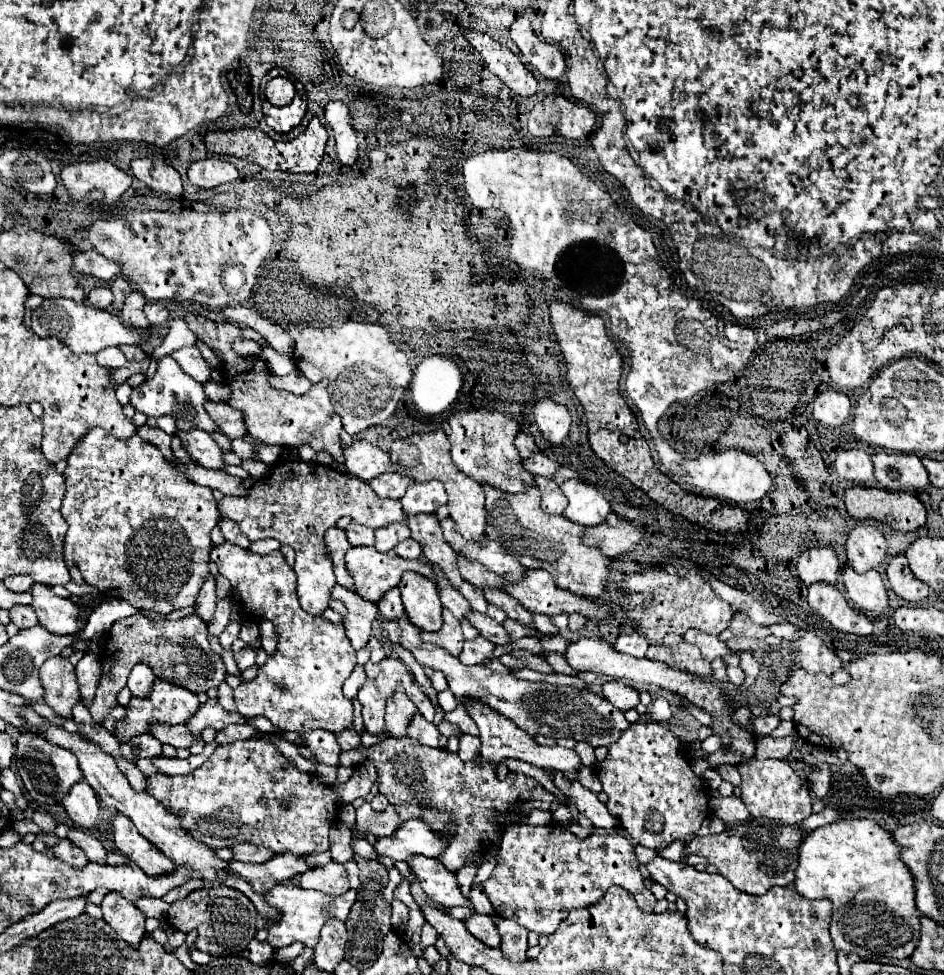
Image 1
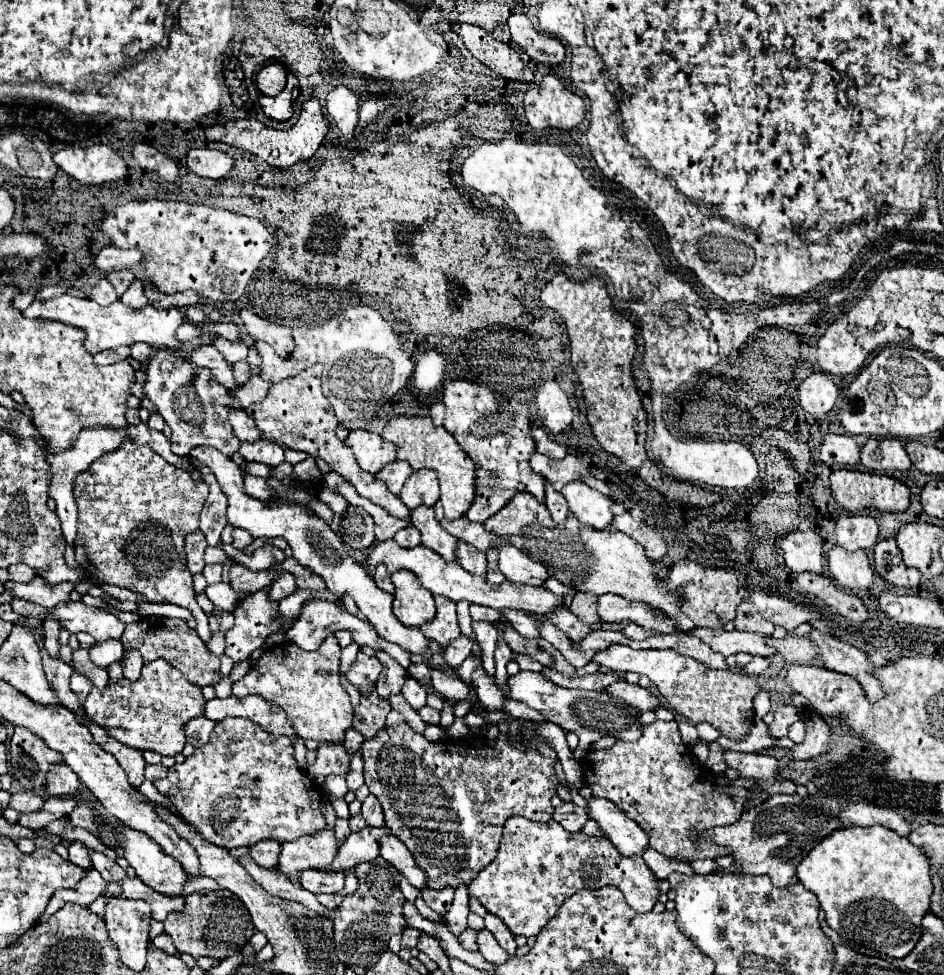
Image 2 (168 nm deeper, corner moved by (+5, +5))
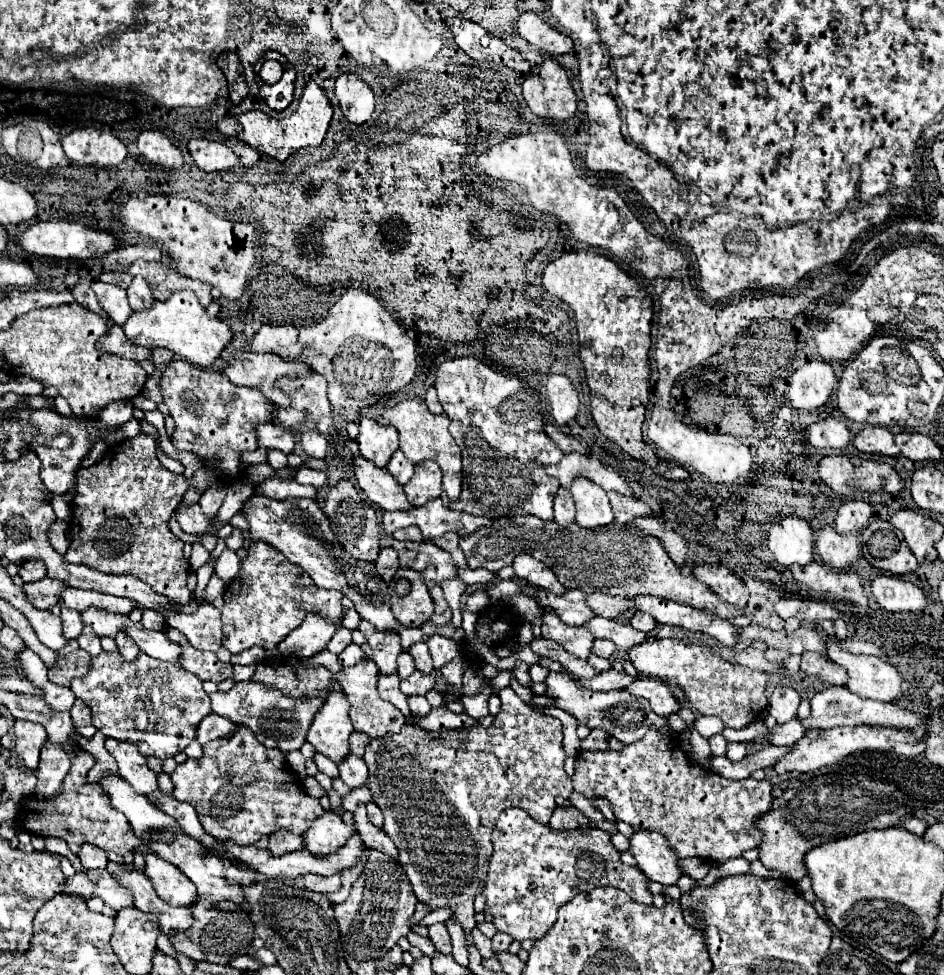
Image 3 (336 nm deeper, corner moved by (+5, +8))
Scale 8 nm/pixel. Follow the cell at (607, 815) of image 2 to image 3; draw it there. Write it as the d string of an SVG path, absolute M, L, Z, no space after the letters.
M634 830L628 852L636 858L638 868L654 882L670 886L682 876L676 854L672 848L668 848L668 842L658 832Z

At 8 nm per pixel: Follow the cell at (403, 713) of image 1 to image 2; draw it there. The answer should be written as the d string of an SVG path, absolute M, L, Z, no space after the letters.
M376 651L376 657L382 663L382 673L380 673L380 679L376 683L376 689L378 689L378 695L382 699L388 699L392 693L400 691L400 687L404 685L408 675L406 675L406 669L402 669L388 653Z

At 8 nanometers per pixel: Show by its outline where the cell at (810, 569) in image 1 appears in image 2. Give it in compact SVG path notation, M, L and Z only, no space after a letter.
M790 531L782 537L780 549L792 573L822 573L822 537L816 531Z

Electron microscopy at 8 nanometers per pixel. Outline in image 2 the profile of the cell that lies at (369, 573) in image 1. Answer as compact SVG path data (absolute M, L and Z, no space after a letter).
M394 539L382 541L368 551L366 565L376 567L380 563L386 565L390 573L400 571L400 569L408 569L408 571L416 573L416 577L422 581L422 585L426 589L430 589L434 595L444 595L444 597L448 597L456 603L464 599L464 601L488 605L488 607L494 607L494 609L520 609L520 611L542 613L542 615L564 607L564 597L552 595L552 591L546 591L546 587L524 587L522 583L508 583L508 581L504 581L500 585L490 585L484 577L472 575L466 569L462 569L458 561L448 563L446 559L440 559L440 555L436 555L436 551L428 551L428 547L424 547L424 545L404 549Z

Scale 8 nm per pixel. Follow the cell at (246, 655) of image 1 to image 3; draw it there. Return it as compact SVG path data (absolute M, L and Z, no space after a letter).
M252 544L248 548L248 556L242 560L238 576L224 592L222 644L232 654L240 654L252 646L260 646L264 650L276 648L288 632L302 624L308 612L324 612L324 616L340 620L340 616L344 616L340 598L342 592L318 588L300 566L284 560L276 548L268 544Z

